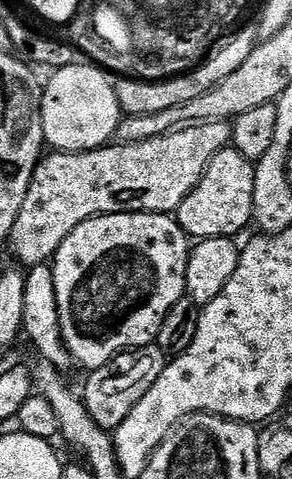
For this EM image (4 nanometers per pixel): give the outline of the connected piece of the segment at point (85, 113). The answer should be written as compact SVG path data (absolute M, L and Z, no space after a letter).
M94 63L78 64L56 68L46 77L41 102L41 122L43 139L48 149L57 152L88 152L94 148L104 147L116 139L115 131L119 128L121 109L117 102L115 85L112 77Z

